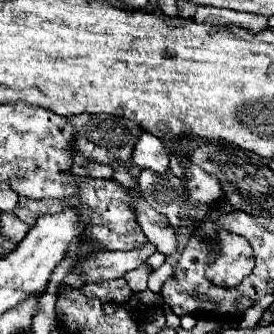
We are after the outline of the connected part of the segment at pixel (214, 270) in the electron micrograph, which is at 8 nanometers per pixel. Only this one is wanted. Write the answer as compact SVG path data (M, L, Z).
M217 228L223 256L207 268L207 278L217 286L237 286L253 270L253 248L241 236Z

